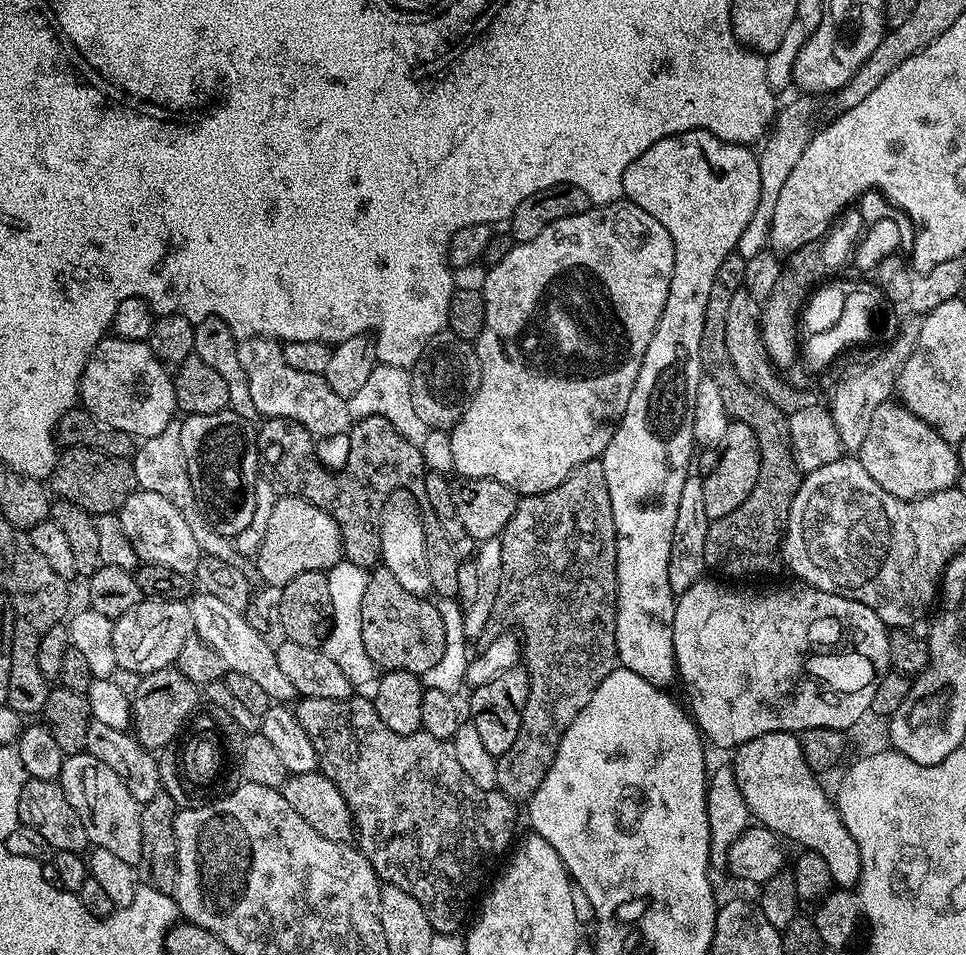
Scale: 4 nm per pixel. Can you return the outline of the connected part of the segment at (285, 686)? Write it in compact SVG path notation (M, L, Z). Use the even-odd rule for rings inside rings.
M197 591L187 601L187 605L192 615L195 635L205 644L209 644L220 655L220 661L231 671L246 674L246 678L254 678L254 682L258 682L258 686L266 690L269 701L288 702L288 699L291 701L297 695L294 686L290 686L286 674L278 670L276 649L271 643L268 645L269 637L263 632L254 630L244 612L224 605L219 598L214 598L214 594L206 594L202 591Z

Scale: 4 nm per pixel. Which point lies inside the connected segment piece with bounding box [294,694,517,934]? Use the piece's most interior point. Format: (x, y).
(423, 826)

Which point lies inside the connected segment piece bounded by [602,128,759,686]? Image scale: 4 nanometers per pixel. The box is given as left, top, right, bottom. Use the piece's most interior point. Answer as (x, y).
(703, 189)

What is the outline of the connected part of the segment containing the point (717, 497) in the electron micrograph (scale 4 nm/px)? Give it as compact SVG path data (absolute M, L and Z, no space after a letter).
M729 423L726 434L722 434L719 442L703 455L702 491L706 514L709 521L726 518L726 514L734 514L734 510L738 510L738 506L750 497L750 492L758 481L760 446L755 430L744 423Z

